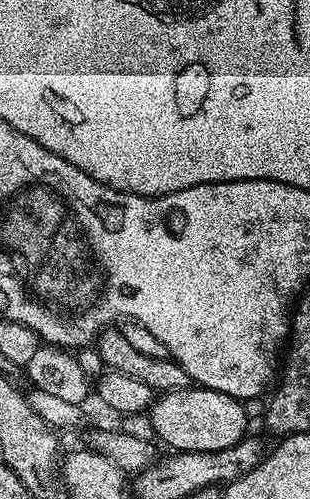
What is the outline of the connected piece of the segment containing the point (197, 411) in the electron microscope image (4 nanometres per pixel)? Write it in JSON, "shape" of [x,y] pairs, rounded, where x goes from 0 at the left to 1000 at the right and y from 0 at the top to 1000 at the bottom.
{"shape":[[[616,772],[577,784],[542,784],[500,798],[481,826],[497,870],[581,904],[694,904],[758,896],[800,870],[800,842],[781,808],[706,784]]]}

